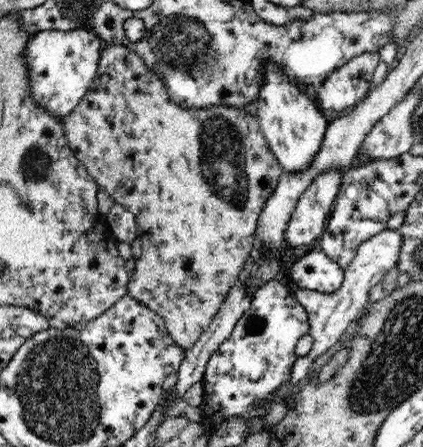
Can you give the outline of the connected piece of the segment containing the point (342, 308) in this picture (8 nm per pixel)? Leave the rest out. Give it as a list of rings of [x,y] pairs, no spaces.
[[[386,229],[379,234],[365,240],[356,249],[354,258],[346,265],[344,269],[345,277],[342,287],[333,294],[316,293],[312,290],[298,290],[294,294],[298,303],[306,309],[310,332],[309,336],[313,339],[313,345],[308,355],[296,358],[292,372],[290,372],[290,380],[286,386],[282,386],[280,390],[274,392],[274,401],[286,404],[286,400],[290,398],[293,387],[299,383],[304,377],[310,374],[312,363],[324,354],[330,346],[338,342],[338,339],[344,334],[346,328],[352,320],[359,317],[364,306],[368,304],[371,289],[378,284],[378,281],[390,270],[395,269],[399,252],[402,244],[402,235],[399,230]]]

